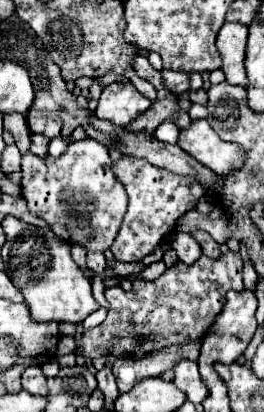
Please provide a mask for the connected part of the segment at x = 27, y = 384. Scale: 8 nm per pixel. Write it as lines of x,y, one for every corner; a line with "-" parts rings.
29,366
23,372
23,388
33,396
47,396
45,376
41,372
41,366

